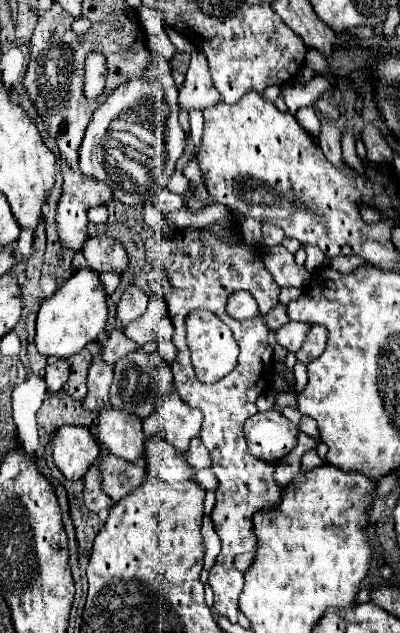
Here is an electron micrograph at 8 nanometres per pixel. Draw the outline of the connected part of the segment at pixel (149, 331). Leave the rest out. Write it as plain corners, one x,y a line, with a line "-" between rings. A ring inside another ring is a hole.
153,294
149,298
149,306
147,306
145,314
135,318
133,322
129,322
123,332
133,342
137,342
139,346
147,344
149,340
159,340
159,338
171,340
173,324
171,324
171,318
169,318
165,298
159,296
159,294

